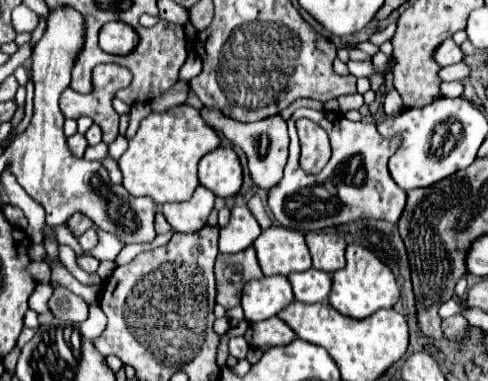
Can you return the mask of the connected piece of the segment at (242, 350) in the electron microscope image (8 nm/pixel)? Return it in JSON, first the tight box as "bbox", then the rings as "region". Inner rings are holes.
{"bbox":[230,336,248,360],"region":[[[244,336],[230,338],[230,356],[242,360],[242,358],[246,358],[246,352],[248,352],[248,344],[246,344]]]}

